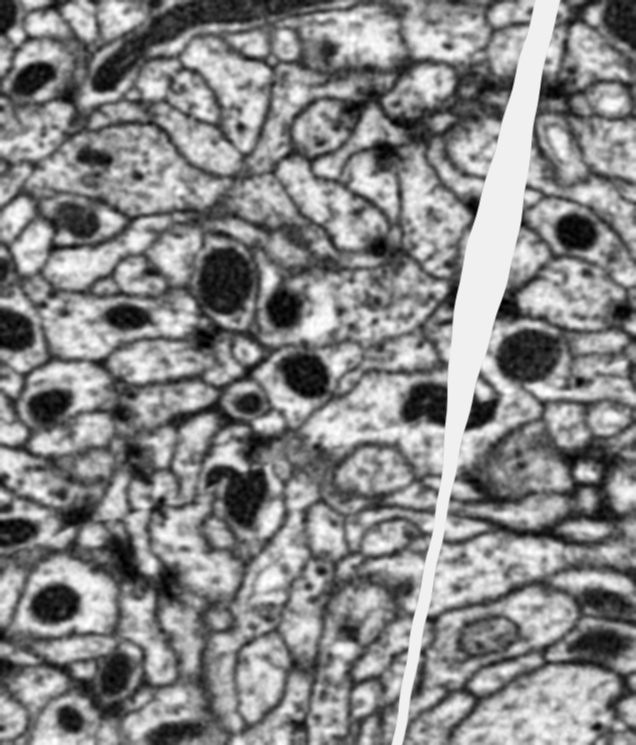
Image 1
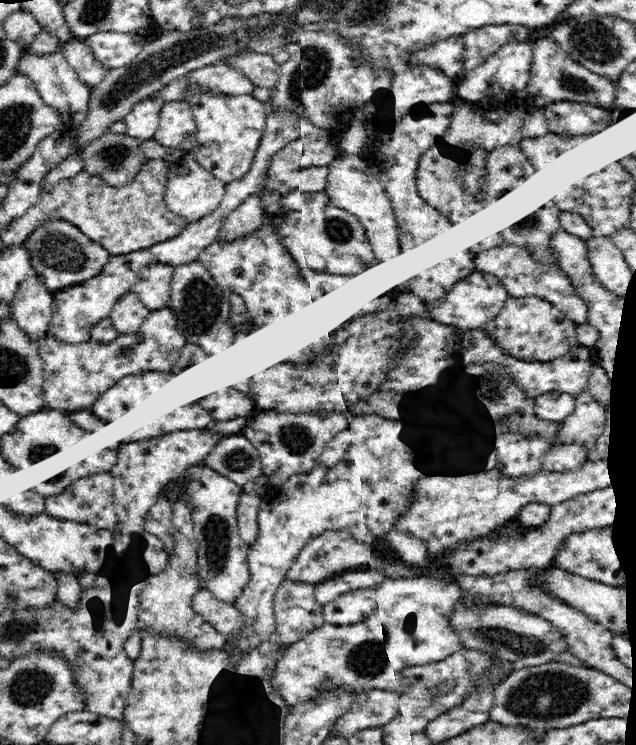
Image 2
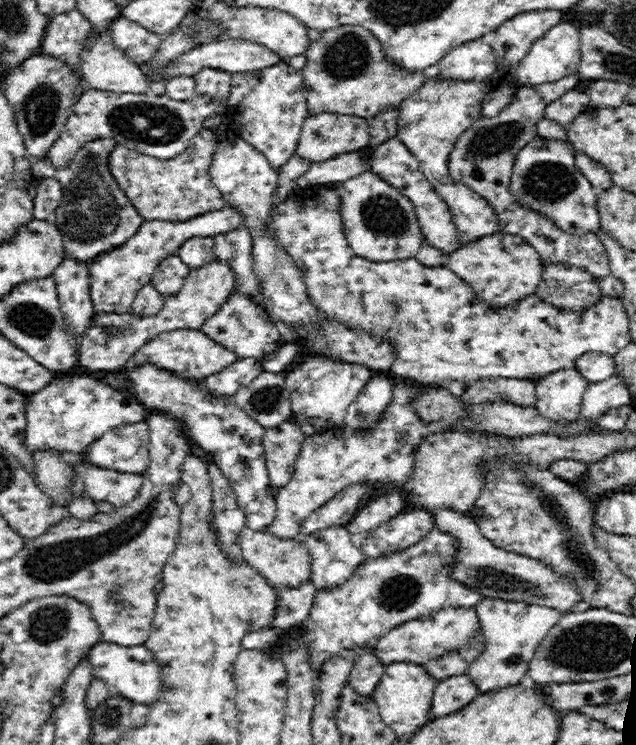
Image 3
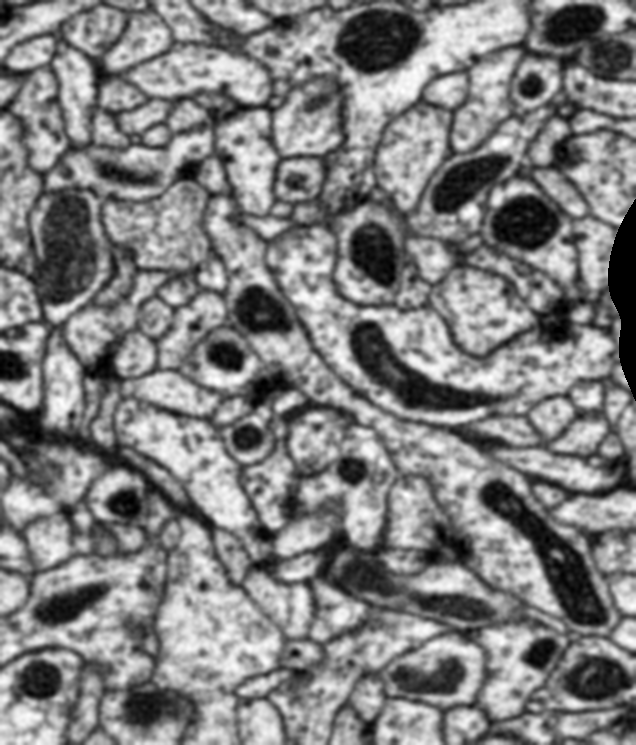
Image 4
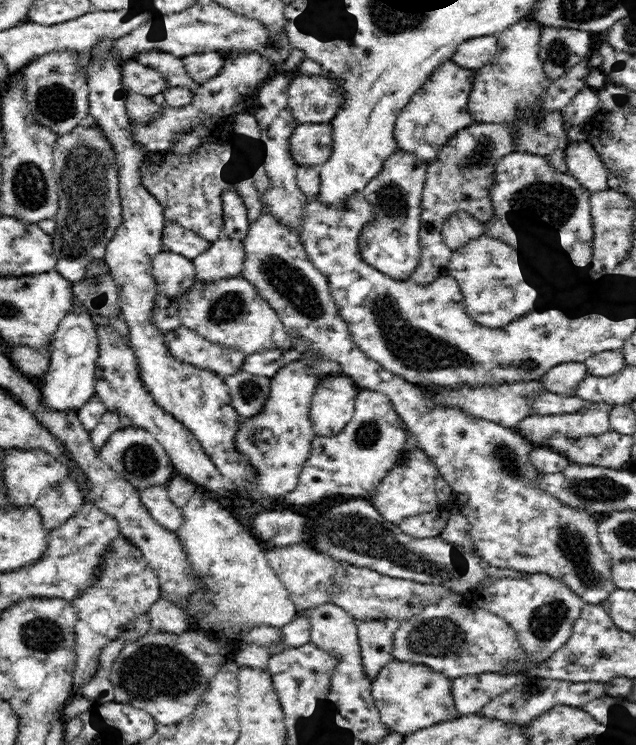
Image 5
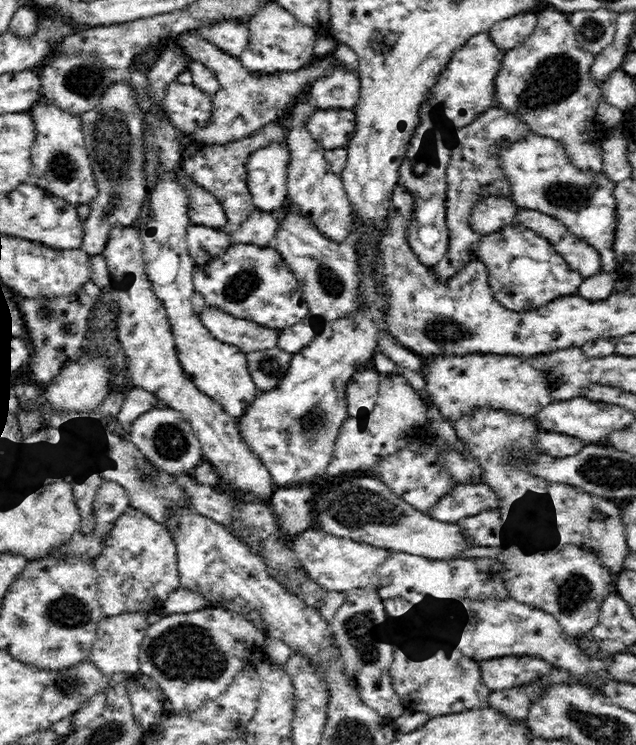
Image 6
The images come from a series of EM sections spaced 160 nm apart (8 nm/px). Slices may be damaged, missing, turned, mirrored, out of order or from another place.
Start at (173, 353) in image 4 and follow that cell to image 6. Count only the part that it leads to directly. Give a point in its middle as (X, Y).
(260, 230)

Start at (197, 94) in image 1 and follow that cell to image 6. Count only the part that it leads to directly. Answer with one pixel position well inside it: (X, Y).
(232, 37)

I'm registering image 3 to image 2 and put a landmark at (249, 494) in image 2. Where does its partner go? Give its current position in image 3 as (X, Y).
(280, 435)

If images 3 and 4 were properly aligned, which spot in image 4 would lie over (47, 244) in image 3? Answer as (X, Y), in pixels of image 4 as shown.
(29, 294)

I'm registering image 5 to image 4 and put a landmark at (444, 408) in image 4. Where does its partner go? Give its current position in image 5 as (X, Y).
(457, 374)

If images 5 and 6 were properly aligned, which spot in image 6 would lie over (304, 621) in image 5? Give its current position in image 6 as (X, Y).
(326, 599)

